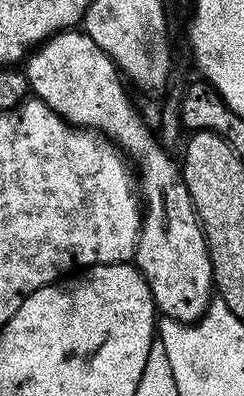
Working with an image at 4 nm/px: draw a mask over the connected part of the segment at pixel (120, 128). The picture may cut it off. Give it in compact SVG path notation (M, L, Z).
M70 30L57 32L44 44L38 44L24 61L23 71L29 83L30 93L47 106L51 106L51 110L55 110L55 114L64 118L65 123L72 124L74 128L92 130L104 139L112 140L114 145L132 161L135 168L137 163L143 215L141 233L137 239L135 267L143 274L153 295L153 303L161 316L169 316L184 324L192 324L193 321L200 320L215 296L213 267L209 261L209 251L201 229L201 221L198 220L195 206L187 194L187 186L179 175L178 163L169 157L172 155L160 139L154 133L153 136L149 133L144 118L133 109L133 104L129 101L130 89L123 81L117 65L106 52L95 46L95 42L91 42L91 38L83 30Z

